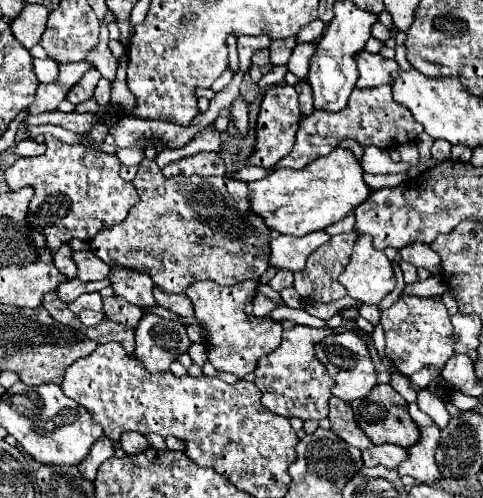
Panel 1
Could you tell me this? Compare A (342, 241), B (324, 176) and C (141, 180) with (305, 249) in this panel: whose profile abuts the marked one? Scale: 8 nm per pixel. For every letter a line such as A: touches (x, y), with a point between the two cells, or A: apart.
A: touches (310, 255)
B: touches (304, 235)
C: touches (270, 253)

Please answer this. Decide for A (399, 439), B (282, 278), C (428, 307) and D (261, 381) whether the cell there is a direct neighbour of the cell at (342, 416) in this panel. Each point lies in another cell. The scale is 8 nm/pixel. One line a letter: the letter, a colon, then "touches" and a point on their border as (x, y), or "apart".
A: touches (359, 426)
B: apart
C: apart
D: touches (328, 406)

